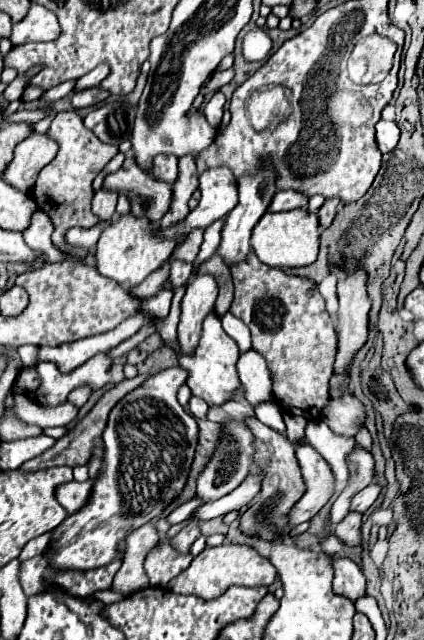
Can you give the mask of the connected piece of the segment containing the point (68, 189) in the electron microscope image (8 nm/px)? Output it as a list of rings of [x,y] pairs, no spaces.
[[[61,111],[53,117],[51,129],[47,133],[51,139],[59,143],[57,157],[45,165],[37,177],[37,183],[31,191],[33,199],[37,201],[39,209],[51,219],[53,235],[51,241],[57,249],[61,249],[67,257],[75,257],[77,261],[85,261],[91,257],[91,249],[67,249],[67,241],[63,241],[63,233],[71,227],[91,227],[99,223],[99,217],[91,213],[91,197],[93,197],[93,179],[99,171],[117,155],[117,145],[101,143],[95,133],[91,133],[83,125],[83,117],[77,111]]]

